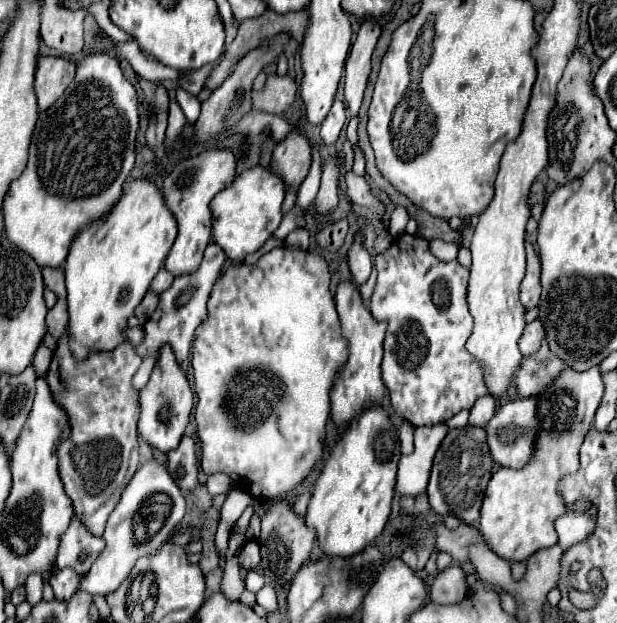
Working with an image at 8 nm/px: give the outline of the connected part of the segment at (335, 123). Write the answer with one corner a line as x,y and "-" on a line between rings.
335,100
333,106
331,106
331,110
329,110
329,114
327,114
327,118
321,124
321,138
323,138
325,144
333,144
339,138
339,132
343,128
345,120
347,120
345,104
339,102
339,100

